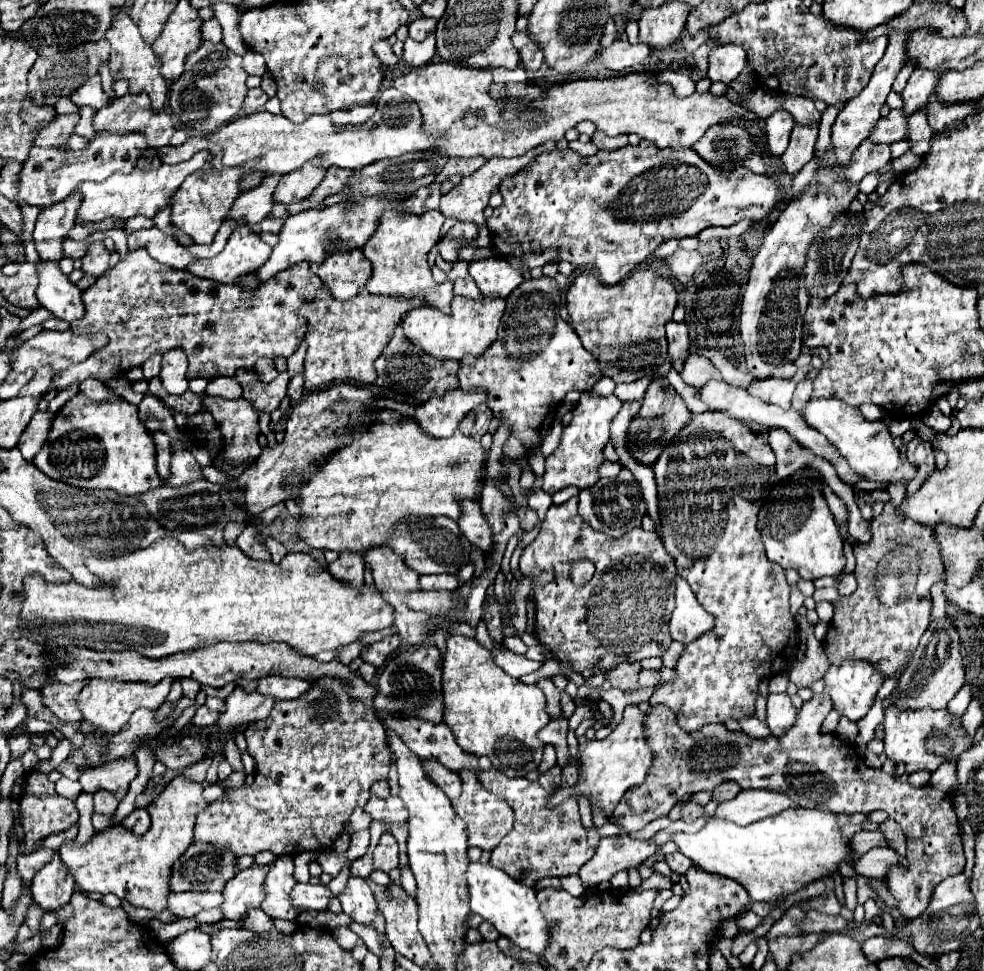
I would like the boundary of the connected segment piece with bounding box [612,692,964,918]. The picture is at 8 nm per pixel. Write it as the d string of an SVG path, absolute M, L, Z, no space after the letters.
M826 692L814 694L814 698L808 700L808 702L804 702L802 708L796 712L796 722L792 724L792 728L790 728L786 734L782 734L782 736L772 736L772 734L770 734L770 736L766 736L766 738L752 738L752 736L748 736L748 734L744 734L744 732L732 732L732 730L728 730L724 724L706 724L706 726L702 726L700 730L686 732L686 730L682 730L682 728L676 726L676 718L674 718L672 712L668 712L668 708L664 708L664 706L652 708L652 712L650 712L650 716L648 716L648 742L652 744L652 750L654 750L654 764L652 764L652 768L650 768L650 772L648 772L648 780L646 780L644 784L636 786L636 788L630 788L630 790L624 794L624 800L620 800L620 804L618 804L616 810L612 812L612 822L616 822L622 830L630 830L628 834L638 832L638 830L642 830L648 822L652 822L652 820L656 820L656 818L660 818L660 816L666 816L666 814L670 812L670 808L676 806L686 794L694 794L694 792L700 792L700 790L714 790L716 786L720 786L722 782L728 782L728 780L734 780L734 782L740 784L742 788L770 788L770 790L786 792L786 794L794 800L794 804L796 804L796 806L802 806L802 808L816 808L816 810L842 812L842 814L856 814L856 812L870 814L870 812L874 812L874 810L884 810L884 812L888 812L888 816L890 816L892 820L896 820L896 822L902 826L902 830L904 830L904 834L906 834L906 862L908 862L908 866L902 866L902 864L892 864L892 866L888 866L888 872L884 874L882 880L886 882L890 894L892 894L894 900L896 900L898 912L900 912L904 918L916 918L916 916L920 916L920 912L924 912L924 908L928 906L928 894L932 894L932 888L936 888L936 884L940 884L940 880L944 880L944 878L948 878L948 876L960 874L962 868L964 868L962 838L960 838L958 816L956 816L956 812L954 812L952 798L950 798L950 794L936 792L936 788L932 788L932 786L928 786L928 784L926 784L926 786L920 786L920 788L914 788L914 786L910 786L908 782L902 782L900 778L896 778L894 774L886 774L884 770L872 770L872 768L868 768L860 758L854 758L854 748L852 748L852 746L848 746L846 742L840 742L836 734L824 734L824 732L820 730L820 724L822 724L822 720L826 718L826 714L828 714L830 710L832 710L832 700L830 700L830 696L828 696Z

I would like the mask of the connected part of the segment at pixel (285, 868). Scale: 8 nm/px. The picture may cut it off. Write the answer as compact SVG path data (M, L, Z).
M276 858L274 866L270 868L264 880L264 900L260 908L270 915L280 915L284 920L295 920L298 912L290 904L290 890L294 888L296 880L292 878L294 864L292 858Z

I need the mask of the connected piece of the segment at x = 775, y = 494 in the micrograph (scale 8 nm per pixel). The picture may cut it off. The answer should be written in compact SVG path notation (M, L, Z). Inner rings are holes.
M794 474L774 484L770 496L760 508L758 532L762 532L762 544L768 560L786 570L798 570L804 580L842 574L846 564L846 556L842 552L844 542L816 480Z

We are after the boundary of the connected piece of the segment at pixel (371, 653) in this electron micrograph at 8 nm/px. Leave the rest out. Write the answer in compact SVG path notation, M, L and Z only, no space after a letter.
M392 634L392 636L386 636L384 640L380 642L374 642L370 646L366 646L360 654L360 658L372 666L382 666L386 662L386 658L400 646L400 636L398 634Z

